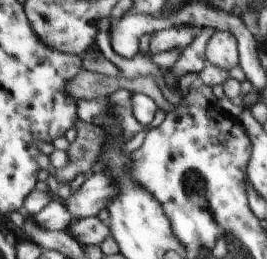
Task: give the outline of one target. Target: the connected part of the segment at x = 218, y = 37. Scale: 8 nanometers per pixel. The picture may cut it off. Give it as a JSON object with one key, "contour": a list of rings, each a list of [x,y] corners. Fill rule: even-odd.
{"contour":[[[215,31],[205,47],[208,62],[229,70],[239,64],[239,49],[236,36],[229,31]]]}

